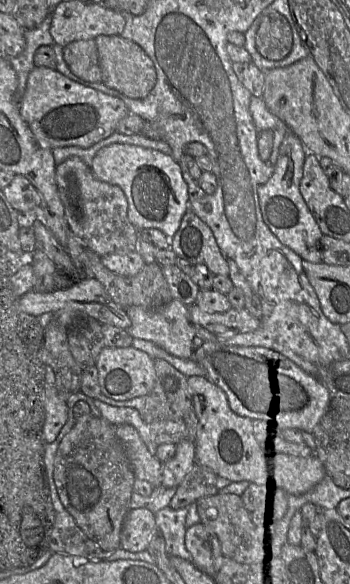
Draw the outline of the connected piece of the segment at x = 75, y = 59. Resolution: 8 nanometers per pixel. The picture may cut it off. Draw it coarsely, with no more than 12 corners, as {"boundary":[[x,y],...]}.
{"boundary":[[94,39],[69,43],[63,56],[74,75],[102,83]]}

